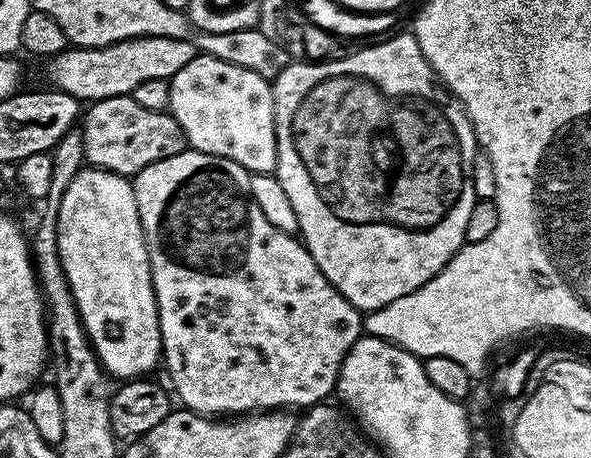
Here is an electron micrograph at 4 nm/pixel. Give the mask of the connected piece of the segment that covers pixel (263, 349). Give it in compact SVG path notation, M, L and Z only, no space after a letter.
M186 149L175 157L167 157L163 161L155 161L147 165L131 182L135 201L139 209L139 221L145 234L145 244L149 254L149 268L153 278L153 292L157 298L157 316L161 326L161 350L163 367L169 370L169 379L173 382L172 390L182 399L184 406L190 411L210 417L236 417L258 411L276 411L278 409L308 409L314 403L328 400L337 386L337 374L347 353L363 335L363 315L352 307L334 287L327 277L315 265L311 253L304 242L294 236L283 233L263 217L259 205L251 197L249 184L250 172L240 167L235 161L215 157L211 153Z

